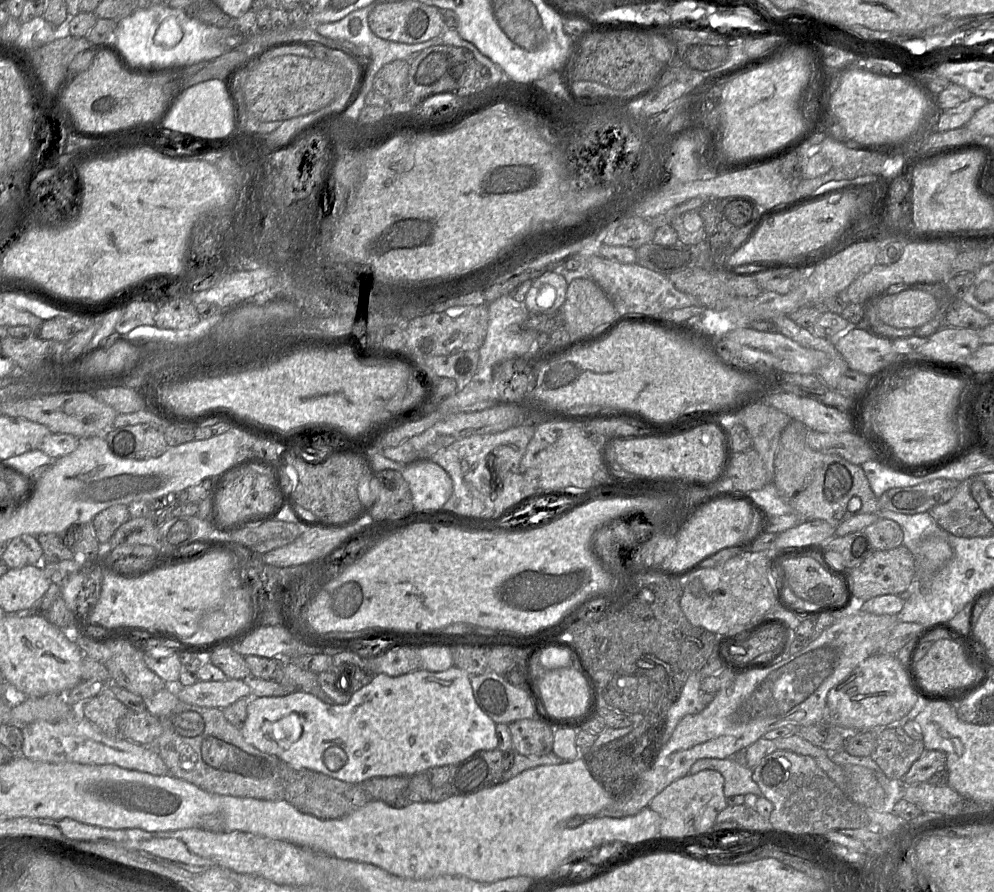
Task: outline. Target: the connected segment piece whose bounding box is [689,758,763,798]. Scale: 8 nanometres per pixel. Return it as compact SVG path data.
M732 758L699 759L691 766L689 775L703 770L715 770L724 777L724 795L726 798L748 793L758 797L763 796L759 786L753 780L753 769L737 763Z

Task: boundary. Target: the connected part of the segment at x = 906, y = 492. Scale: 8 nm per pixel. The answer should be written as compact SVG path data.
M937 478L913 486L891 488L878 498L879 509L901 514L928 512L934 506L949 501L955 494L960 482L957 480Z

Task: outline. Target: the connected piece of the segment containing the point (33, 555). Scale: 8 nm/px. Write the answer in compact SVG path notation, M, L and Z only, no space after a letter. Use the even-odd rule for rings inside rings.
M24 534L7 543L1 560L8 568L21 568L27 565L40 565L43 551L35 536Z

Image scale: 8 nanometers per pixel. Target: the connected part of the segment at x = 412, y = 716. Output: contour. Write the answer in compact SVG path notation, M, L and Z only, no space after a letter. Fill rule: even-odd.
M454 665L439 672L418 669L399 676L375 674L370 683L354 692L346 704L327 704L307 692L292 692L277 697L252 697L247 707L247 719L241 728L241 734L248 744L264 753L278 757L296 769L309 769L352 784L363 783L372 777L414 776L432 767L459 764L478 751L498 749L496 723L476 703L470 675Z

